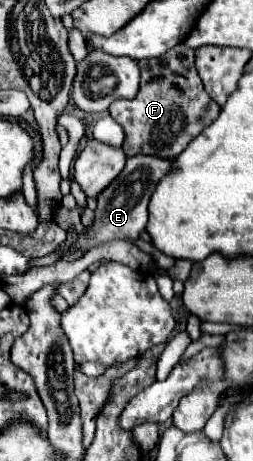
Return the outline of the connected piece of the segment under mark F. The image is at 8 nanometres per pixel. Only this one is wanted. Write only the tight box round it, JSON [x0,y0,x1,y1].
[110,45,218,159]

